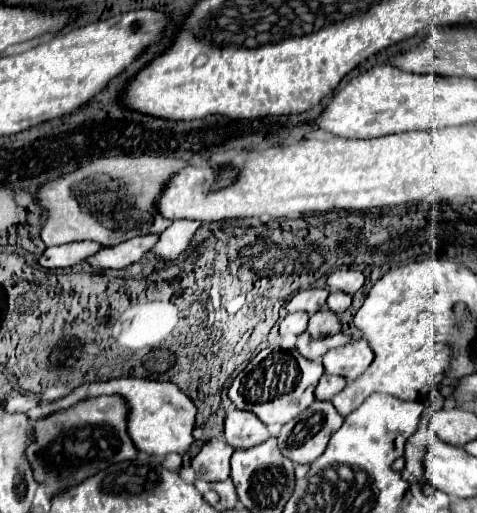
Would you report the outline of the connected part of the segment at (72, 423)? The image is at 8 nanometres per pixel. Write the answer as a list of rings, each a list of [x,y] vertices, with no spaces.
[[[100,396],[56,412],[36,424],[36,442],[28,446],[28,460],[38,482],[46,484],[48,496],[86,480],[88,476],[124,460],[134,460],[138,450],[128,434],[128,404],[122,396]]]

